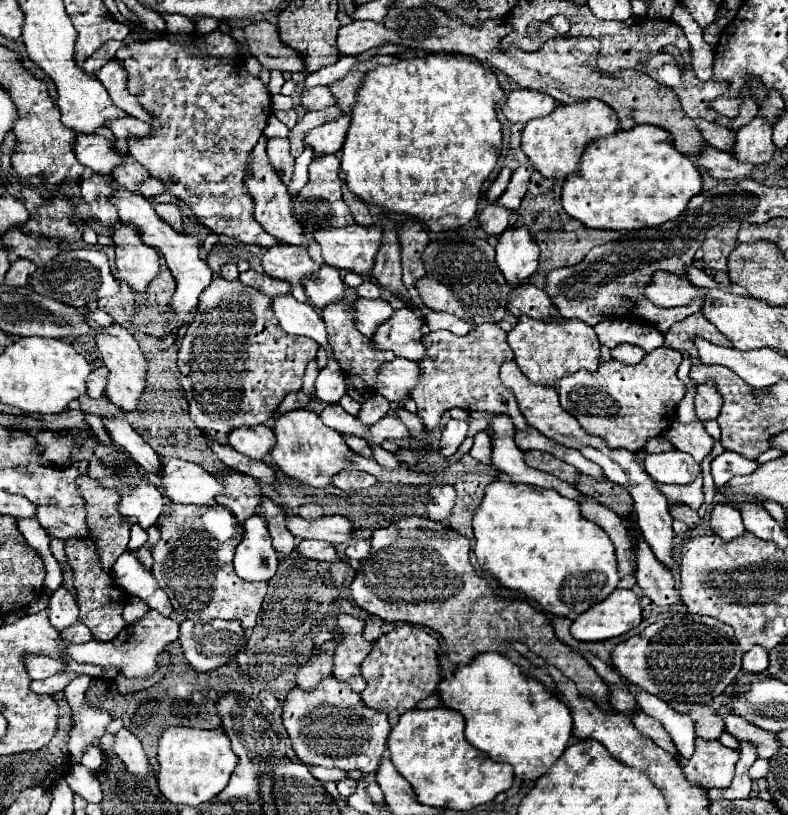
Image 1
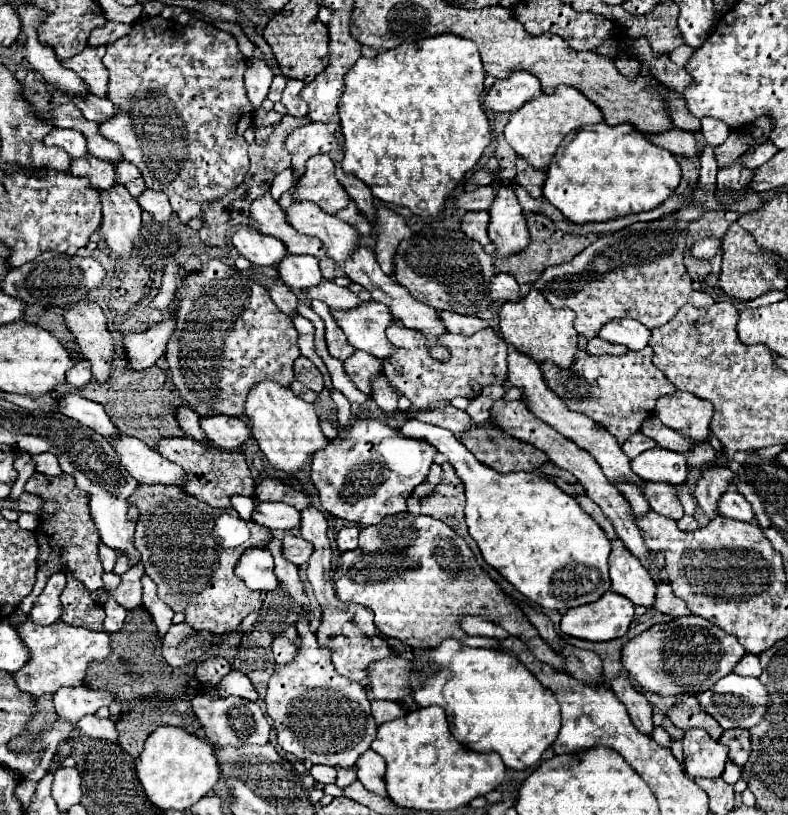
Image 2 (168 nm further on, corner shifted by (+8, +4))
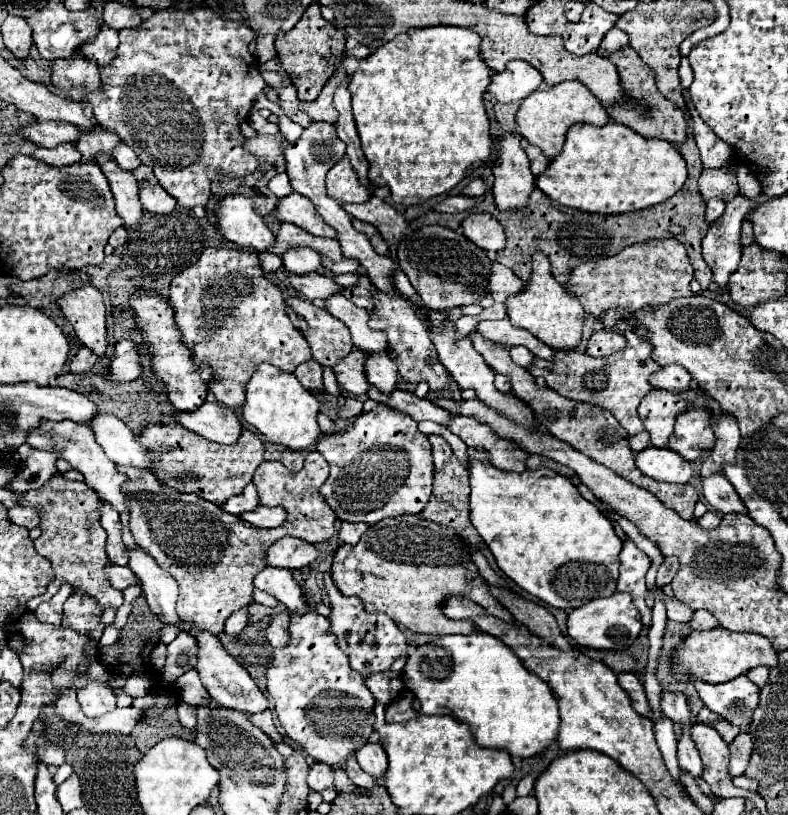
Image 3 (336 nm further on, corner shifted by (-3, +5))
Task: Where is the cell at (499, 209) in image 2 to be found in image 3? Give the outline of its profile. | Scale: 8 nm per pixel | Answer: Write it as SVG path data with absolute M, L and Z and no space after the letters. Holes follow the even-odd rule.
M502 134L502 142L494 160L494 202L500 212L526 208L528 196L534 190L534 174L530 172L528 156L520 148L518 134Z

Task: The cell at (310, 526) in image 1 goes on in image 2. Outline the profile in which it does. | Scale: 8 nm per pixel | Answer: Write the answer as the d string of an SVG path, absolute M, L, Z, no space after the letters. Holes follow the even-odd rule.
M259 503L251 515L251 521L267 527L271 531L291 531L299 529L299 511L285 503Z

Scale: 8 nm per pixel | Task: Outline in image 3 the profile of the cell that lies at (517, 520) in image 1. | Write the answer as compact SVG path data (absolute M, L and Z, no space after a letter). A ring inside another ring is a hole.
M468 448L470 472L470 520L482 540L492 550L498 568L514 580L522 590L540 598L548 606L572 612L594 598L606 598L616 592L618 580L618 554L622 540L616 536L612 522L586 498L580 496L576 486L550 468L528 470L522 474L504 472L492 464L484 464Z

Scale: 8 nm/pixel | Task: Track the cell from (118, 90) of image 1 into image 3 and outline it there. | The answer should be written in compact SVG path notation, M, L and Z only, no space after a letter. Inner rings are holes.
M102 24L100 34L92 42L84 44L80 48L80 52L84 58L92 60L94 64L104 66L104 64L110 64L110 60L114 60L116 48L118 48L118 30Z

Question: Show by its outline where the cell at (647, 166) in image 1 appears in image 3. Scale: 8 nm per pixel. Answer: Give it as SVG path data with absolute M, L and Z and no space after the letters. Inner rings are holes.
M616 122L606 126L574 124L562 152L550 162L548 170L536 178L536 186L566 208L596 214L624 214L644 210L674 196L686 182L688 168L674 144L648 140Z

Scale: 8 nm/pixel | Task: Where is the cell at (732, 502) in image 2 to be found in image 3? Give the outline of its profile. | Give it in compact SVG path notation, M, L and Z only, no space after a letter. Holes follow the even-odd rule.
M712 474L710 478L704 478L702 488L704 488L704 498L714 510L722 514L744 514L746 512L744 502L740 500L738 492L732 488L732 484L728 482L724 474Z

